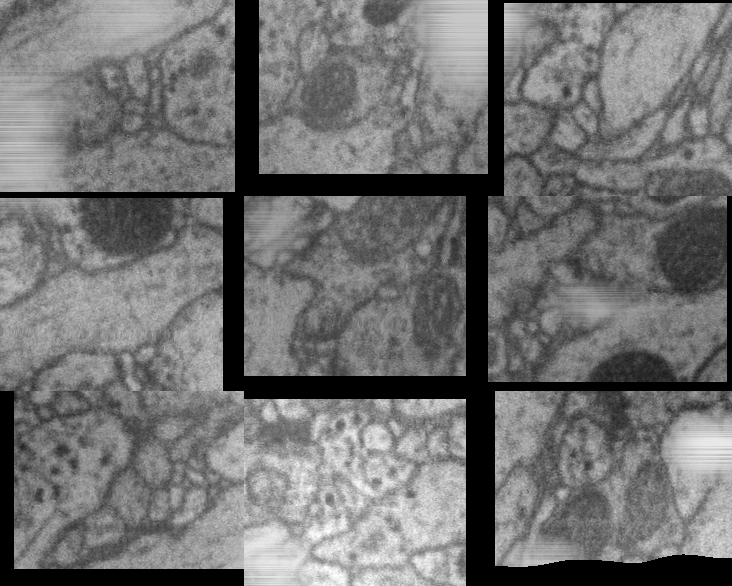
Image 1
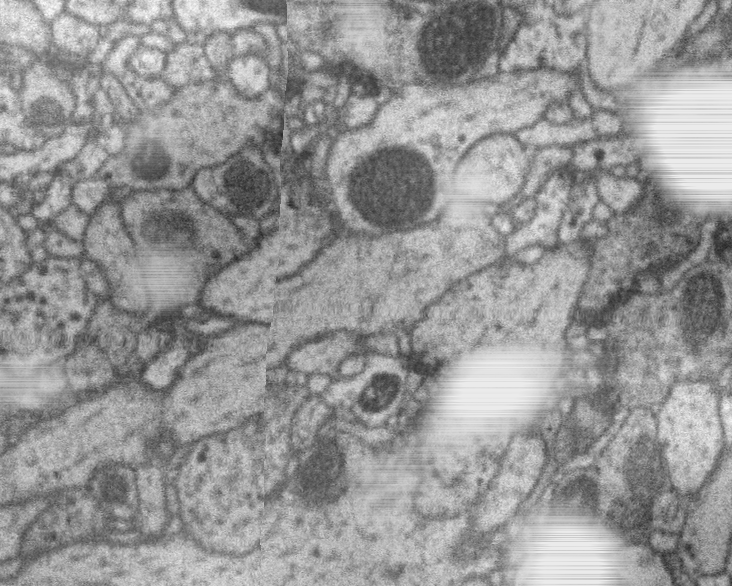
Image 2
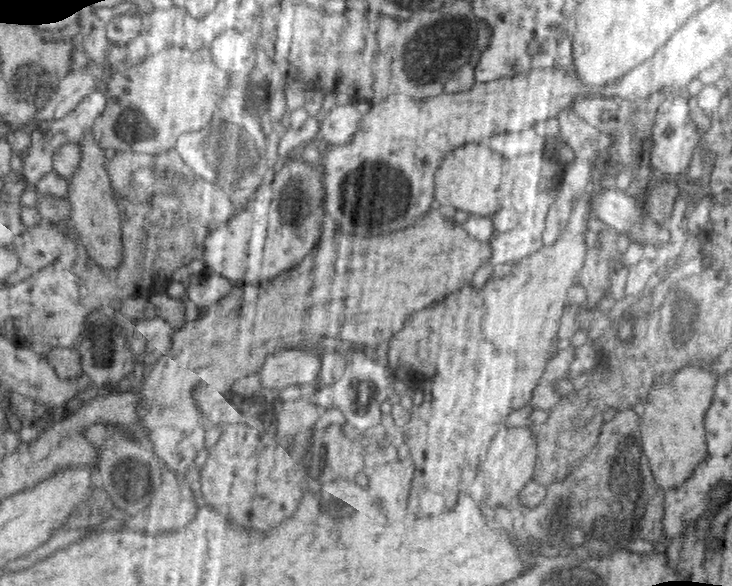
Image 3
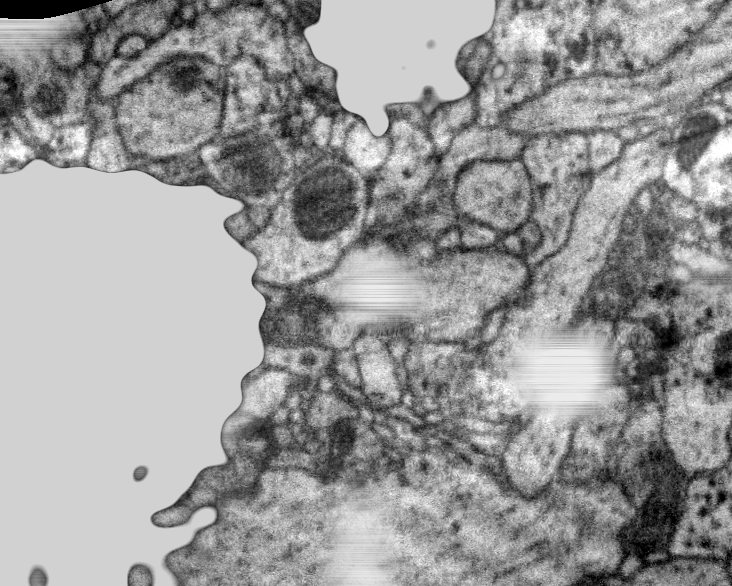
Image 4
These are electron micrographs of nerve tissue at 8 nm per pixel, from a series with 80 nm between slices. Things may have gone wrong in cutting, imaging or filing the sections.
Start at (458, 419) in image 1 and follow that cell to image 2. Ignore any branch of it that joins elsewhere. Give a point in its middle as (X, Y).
(249, 74)

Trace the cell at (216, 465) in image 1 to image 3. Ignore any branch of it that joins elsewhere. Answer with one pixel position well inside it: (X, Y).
(281, 223)

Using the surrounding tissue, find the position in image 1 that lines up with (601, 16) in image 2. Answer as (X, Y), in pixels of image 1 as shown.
(616, 40)

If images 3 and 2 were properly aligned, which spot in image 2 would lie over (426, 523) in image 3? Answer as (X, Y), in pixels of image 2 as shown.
(444, 515)

